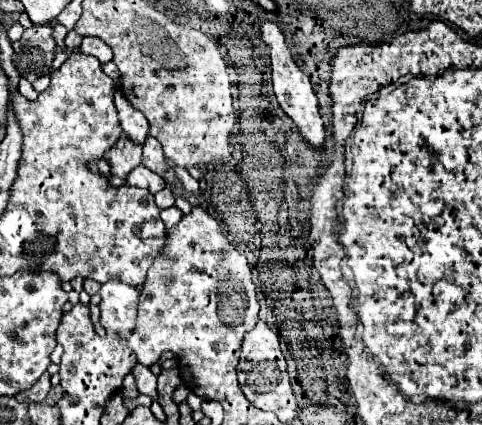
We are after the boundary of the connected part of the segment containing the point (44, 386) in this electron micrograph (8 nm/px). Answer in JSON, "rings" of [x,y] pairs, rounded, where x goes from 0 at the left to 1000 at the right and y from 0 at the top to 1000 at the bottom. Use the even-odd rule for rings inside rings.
{"rings":[[[91,875],[91,885],[83,885],[83,894],[58,918],[58,922],[41,922],[33,932],[33,941],[41,946],[58,946],[58,951],[71,951],[71,946],[87,946],[95,936],[95,927],[104,922],[108,904],[104,904],[104,880]]]}

